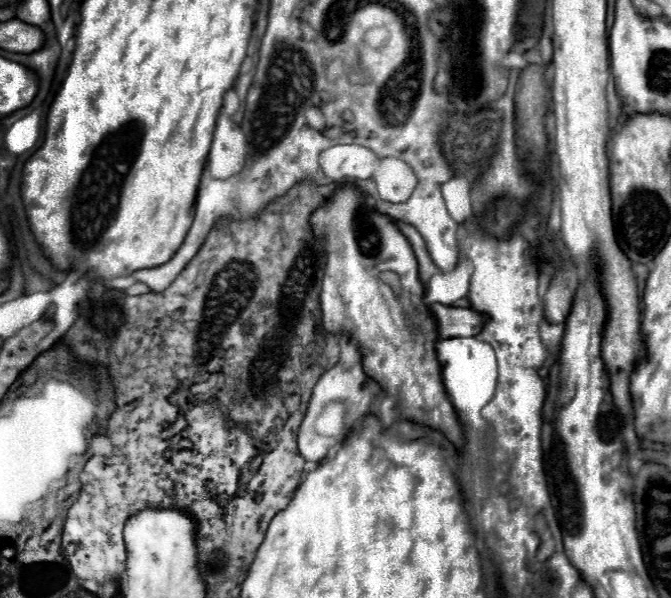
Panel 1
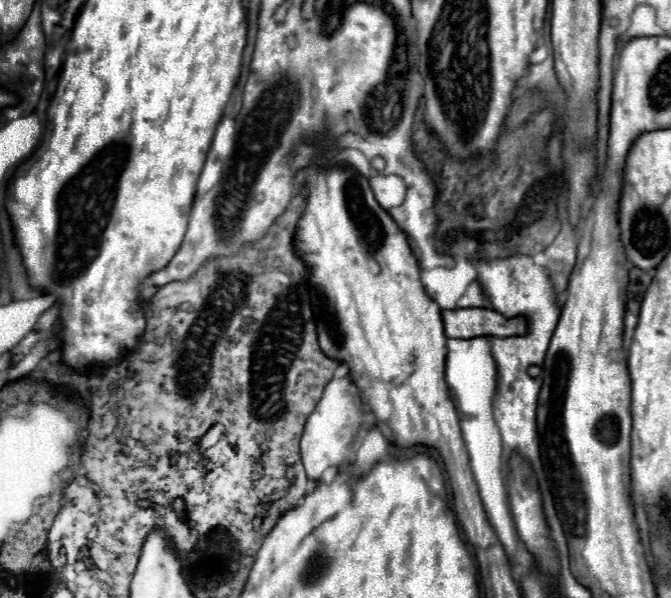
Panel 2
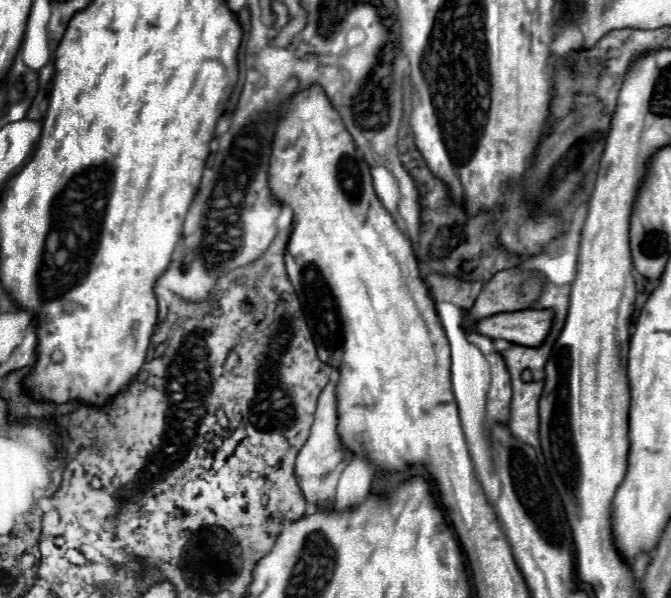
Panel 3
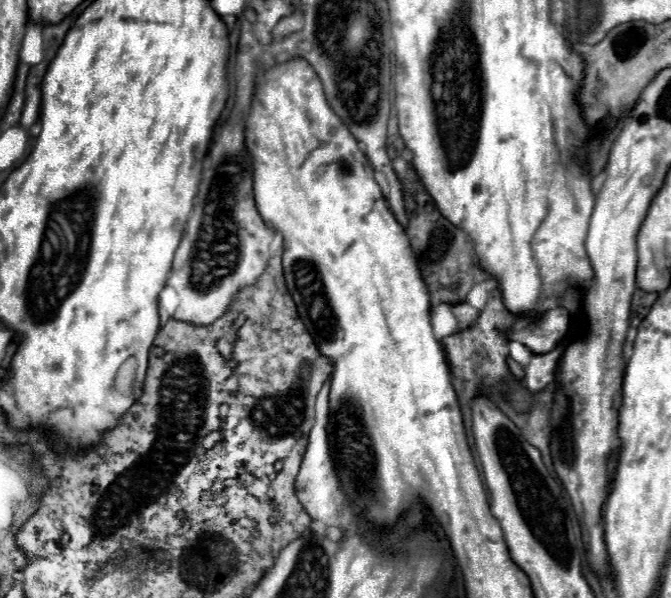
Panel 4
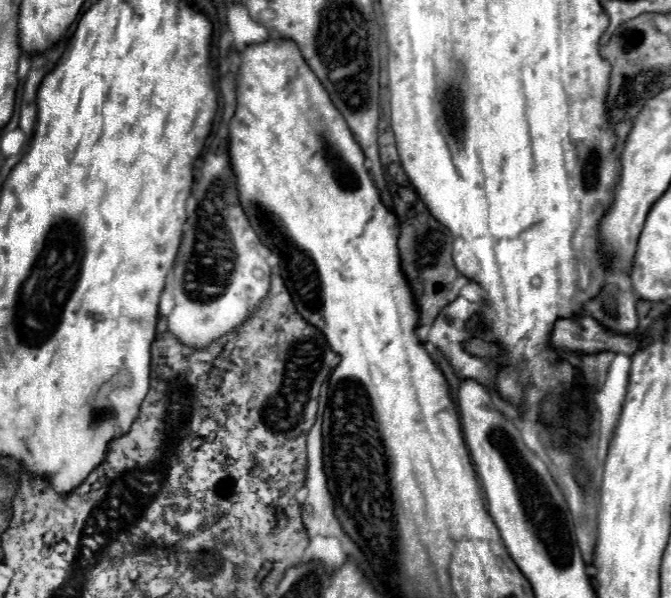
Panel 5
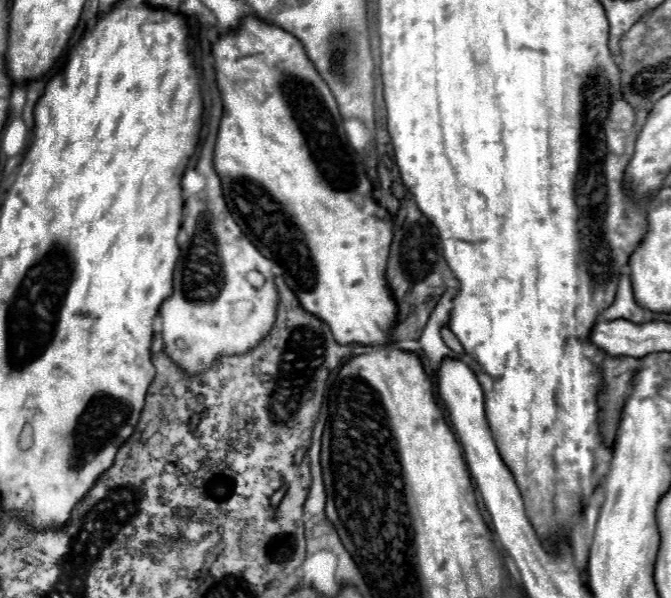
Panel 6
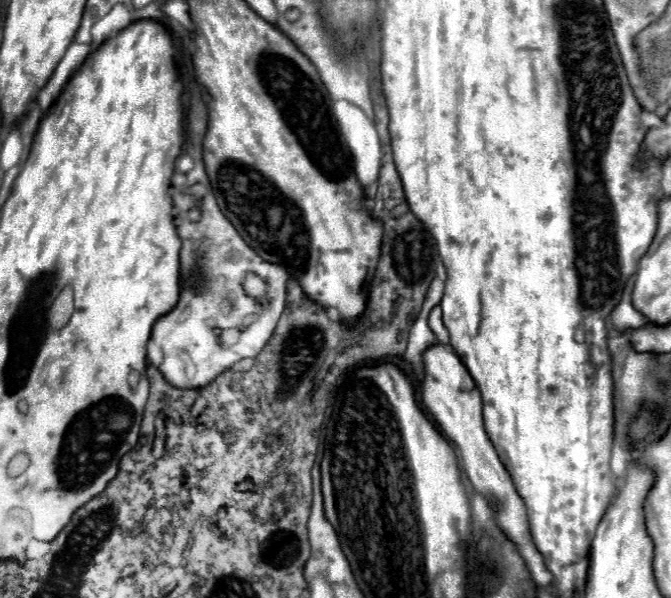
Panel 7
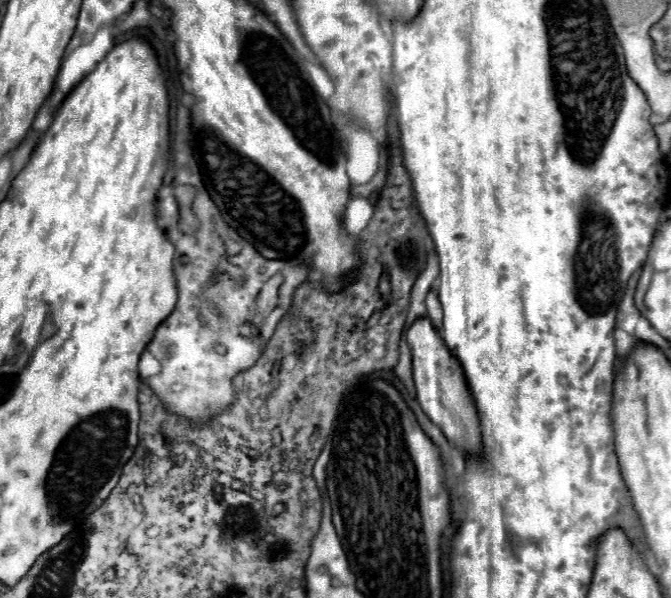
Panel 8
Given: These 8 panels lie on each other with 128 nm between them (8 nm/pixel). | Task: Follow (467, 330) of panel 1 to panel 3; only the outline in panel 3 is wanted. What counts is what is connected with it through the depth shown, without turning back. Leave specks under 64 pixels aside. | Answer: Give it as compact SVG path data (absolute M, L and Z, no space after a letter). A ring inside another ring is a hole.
M524 310L524 312L502 312L484 318L476 324L476 330L490 338L508 340L512 344L524 344L538 348L552 328L552 310Z

